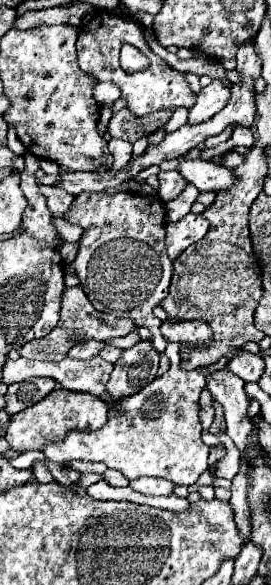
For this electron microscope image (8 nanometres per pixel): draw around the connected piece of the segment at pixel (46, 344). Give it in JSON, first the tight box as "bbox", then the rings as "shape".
{"bbox":[19,285,135,361],"shape":[[[79,285],[75,287],[65,287],[63,295],[61,295],[61,319],[57,323],[57,327],[53,327],[53,331],[43,337],[43,339],[33,339],[27,341],[25,345],[19,347],[19,355],[25,359],[41,359],[41,361],[61,361],[67,351],[83,341],[95,339],[95,341],[109,341],[111,337],[121,337],[127,335],[131,329],[135,327],[135,323],[131,319],[119,319],[119,317],[111,317],[111,315],[101,315],[87,299],[87,295],[83,293],[83,289]]]}

